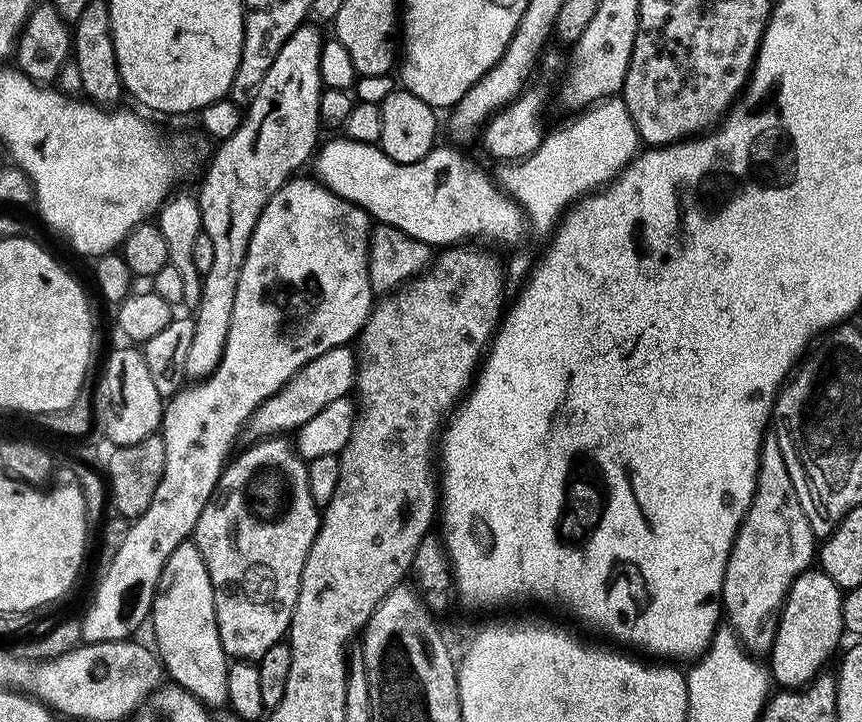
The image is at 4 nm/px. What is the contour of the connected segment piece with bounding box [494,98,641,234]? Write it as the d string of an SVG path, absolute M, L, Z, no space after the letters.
M609 98L602 100L592 107L575 113L576 116L569 124L564 124L561 128L556 128L547 133L540 145L523 160L504 162L500 168L494 172L494 179L499 187L509 198L520 207L524 213L525 221L536 232L551 233L556 225L560 223L560 217L580 199L587 196L608 183L615 180L620 175L620 171L637 155L638 147L641 143L640 135L636 132L634 122L626 110L623 99Z

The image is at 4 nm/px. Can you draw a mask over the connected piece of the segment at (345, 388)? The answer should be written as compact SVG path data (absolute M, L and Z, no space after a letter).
M341 346L326 350L326 354L318 354L306 366L302 366L281 388L270 398L263 400L252 411L248 423L244 425L243 439L248 442L266 440L277 434L292 434L301 428L318 410L330 406L330 402L343 400L353 391L356 383L358 356L351 347Z

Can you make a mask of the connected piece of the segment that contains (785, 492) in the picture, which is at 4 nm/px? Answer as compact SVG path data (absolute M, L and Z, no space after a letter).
M772 438L765 439L764 444L760 447L760 469L756 475L756 493L732 543L719 595L719 599L722 601L722 612L727 623L749 653L760 654L756 652L762 652L764 654L769 651L776 634L774 617L783 607L791 584L804 571L813 567L817 556L818 538L812 533L812 522L806 511L805 501L798 491L798 484L796 488L795 482L792 481L788 460L784 457L784 452L780 449L778 441L772 440Z

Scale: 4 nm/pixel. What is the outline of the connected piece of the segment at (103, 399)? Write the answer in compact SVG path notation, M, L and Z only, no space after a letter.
M136 346L128 347L132 348L116 348L109 354L108 361L104 364L104 373L100 376L100 385L94 388L94 416L99 427L100 424L104 427L102 436L118 446L142 442L142 438L153 435L161 427L166 407L165 401L150 379L150 370L146 366L143 351Z

